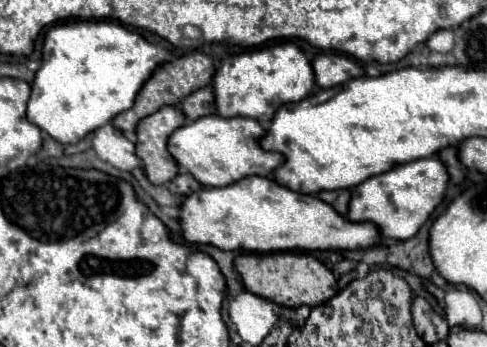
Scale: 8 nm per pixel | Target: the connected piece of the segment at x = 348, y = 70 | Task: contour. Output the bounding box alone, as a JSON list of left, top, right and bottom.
[312,53,364,89]

